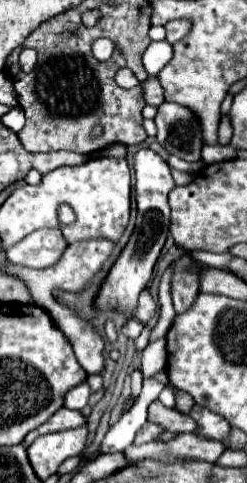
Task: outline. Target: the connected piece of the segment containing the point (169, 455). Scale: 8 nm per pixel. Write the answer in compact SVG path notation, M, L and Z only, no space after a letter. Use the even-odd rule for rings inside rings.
M179 434L177 438L169 440L169 442L149 442L149 444L141 444L135 446L131 444L131 448L125 450L125 456L129 462L135 462L137 458L161 458L161 460L175 460L179 456L191 456L191 458L199 458L199 460L213 460L217 462L217 458L223 454L225 446L219 440L211 440L205 436L197 436L197 434Z

